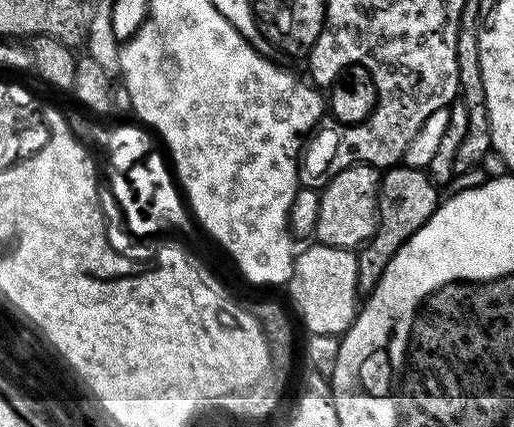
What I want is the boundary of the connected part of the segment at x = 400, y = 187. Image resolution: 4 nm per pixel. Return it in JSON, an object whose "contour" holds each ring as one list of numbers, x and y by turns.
{"contour":[[393,166,381,175,376,233,359,249,356,258,358,293,371,294,376,289,382,274,386,274,386,266,390,266,394,254,398,254,400,247,433,216,442,200,442,196,436,191,436,181,423,168]]}

